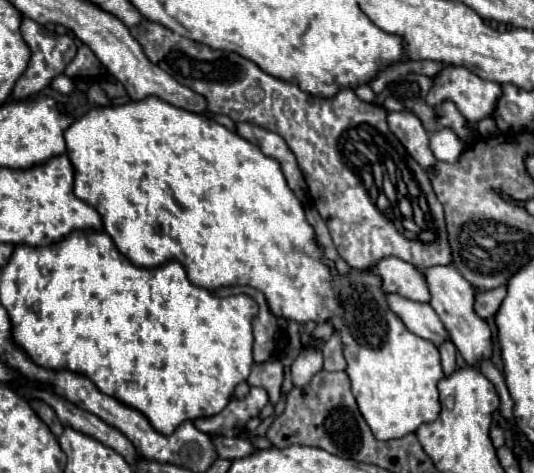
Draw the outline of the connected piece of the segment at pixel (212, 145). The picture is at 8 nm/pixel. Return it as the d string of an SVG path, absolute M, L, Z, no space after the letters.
M155 95L145 97L141 101L129 101L129 103L123 103L123 105L107 105L107 107L91 109L89 113L85 113L77 121L73 121L65 129L63 137L65 137L69 161L75 169L75 195L97 209L97 213L101 215L105 233L109 233L109 237L113 237L113 243L117 245L117 249L121 249L121 253L125 253L125 257L129 257L129 261L133 261L133 265L137 265L137 267L157 267L157 265L163 265L165 261L181 261L181 265L185 265L189 281L197 287L217 289L217 287L229 287L229 285L251 285L251 287L263 291L263 295L267 297L269 309L277 317L295 319L297 323L307 323L307 321L323 323L325 319L333 319L333 327L339 329L343 345L347 345L343 349L343 355L347 359L347 369L345 371L351 379L351 385L353 385L351 389L353 389L353 395L357 399L359 411L361 411L361 415L365 417L367 425L371 427L373 435L379 441L401 439L409 433L415 433L419 425L431 423L439 417L441 403L439 403L437 383L443 377L443 369L441 369L441 359L439 359L437 347L431 341L425 341L425 339L409 333L407 327L401 323L401 319L395 317L389 311L389 307L385 303L385 291L381 291L381 279L379 277L371 275L368 270L353 270L347 276L337 274L332 277L330 275L329 269L321 263L323 249L317 247L315 231L307 223L299 199L287 187L287 181L285 181L277 161L271 159L271 157L265 157L261 153L261 149L257 149L257 145L249 143L247 139L239 137L235 131L229 131L227 127L219 125L217 121L213 121L205 115L197 115L197 113L173 107L173 105L165 103L163 99L159 99Z

